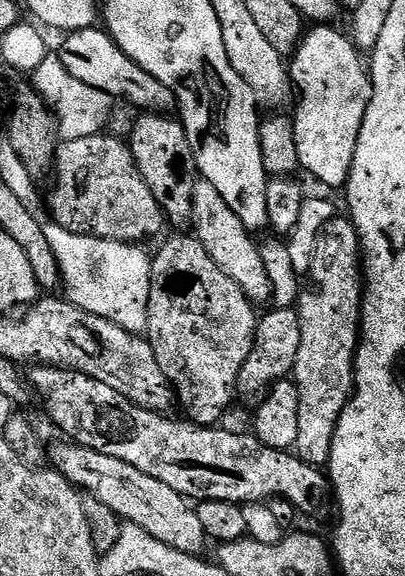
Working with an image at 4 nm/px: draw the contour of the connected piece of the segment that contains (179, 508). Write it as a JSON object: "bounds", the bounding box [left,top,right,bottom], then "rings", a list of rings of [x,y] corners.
{"bounds":[48,443,208,556],"rings":[[[62,443],[66,444],[50,444],[48,448],[48,460],[53,471],[60,473],[83,493],[100,498],[100,502],[111,507],[122,521],[140,526],[140,530],[152,534],[156,542],[164,542],[164,546],[172,546],[189,556],[203,555],[208,537],[200,523],[197,507],[187,497],[160,482],[160,478],[152,478],[144,474],[144,470],[136,470],[136,466],[120,462],[120,458],[100,454],[100,450],[85,448],[83,444]]]}

